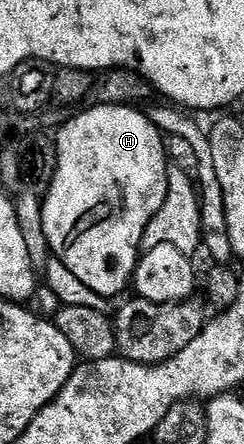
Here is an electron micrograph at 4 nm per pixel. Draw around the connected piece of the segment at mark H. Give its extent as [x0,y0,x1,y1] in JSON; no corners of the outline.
[41,105,169,300]

